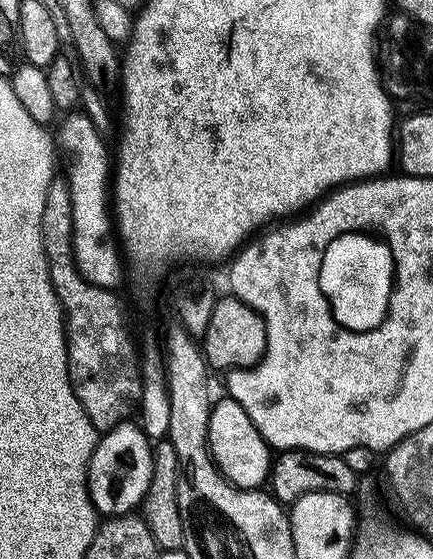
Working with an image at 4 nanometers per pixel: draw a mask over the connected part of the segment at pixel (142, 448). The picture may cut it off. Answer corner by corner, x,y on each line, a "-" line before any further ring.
136,422
119,425
119,429
100,436
89,466
89,496
98,516
120,517
134,514
144,504
151,489
154,444

